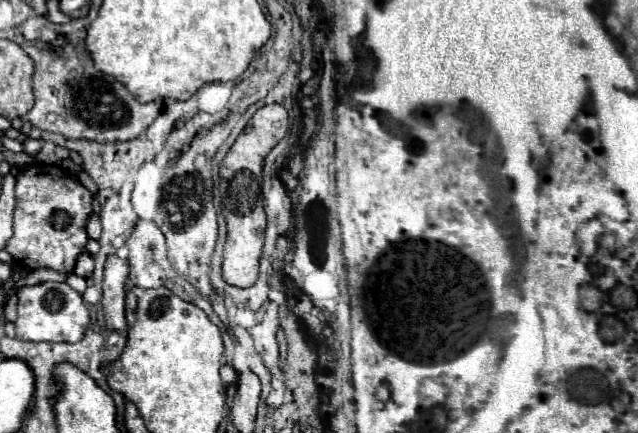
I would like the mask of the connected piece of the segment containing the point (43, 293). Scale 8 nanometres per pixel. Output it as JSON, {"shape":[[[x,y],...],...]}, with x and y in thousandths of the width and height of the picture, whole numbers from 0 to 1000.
{"shape":[[[69,651],[56,661],[28,665],[28,734],[25,734],[25,781],[50,790],[122,790],[129,785],[141,725],[122,674],[116,674],[103,651]]]}

